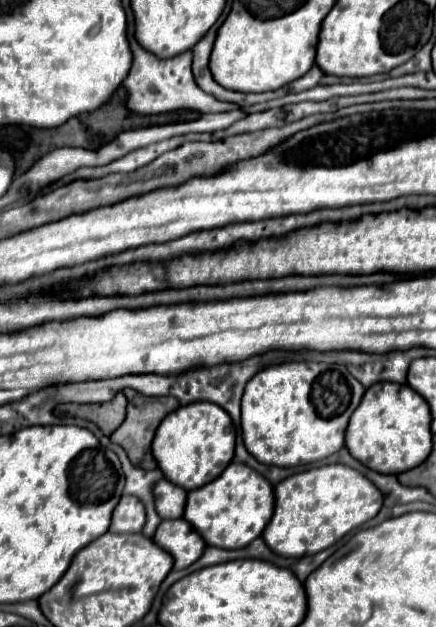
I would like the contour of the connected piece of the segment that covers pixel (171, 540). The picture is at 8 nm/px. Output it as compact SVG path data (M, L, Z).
M166 519L154 533L154 543L174 557L174 569L186 569L198 561L206 549L206 541L186 519Z

